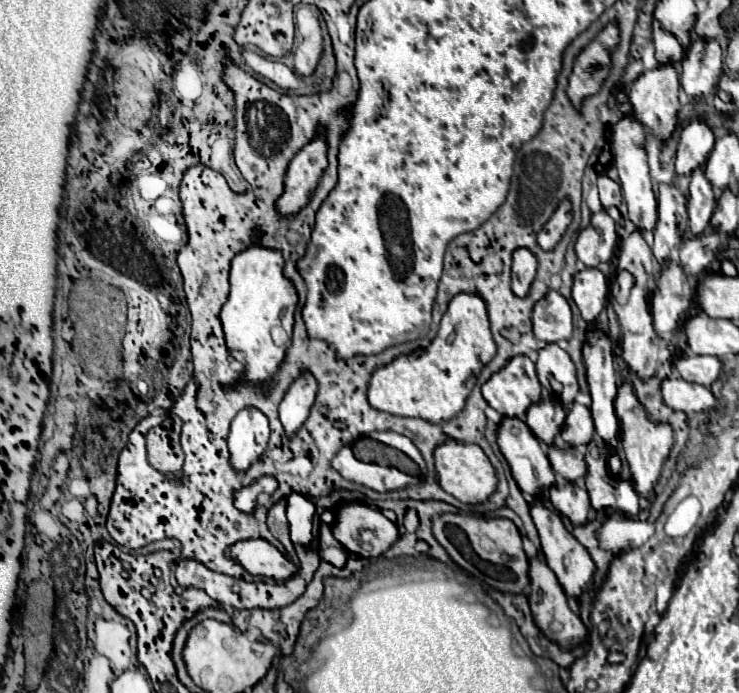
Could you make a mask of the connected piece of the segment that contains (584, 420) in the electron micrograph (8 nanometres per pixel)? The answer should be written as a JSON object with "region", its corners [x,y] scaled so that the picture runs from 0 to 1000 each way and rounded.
{"region":[[[775,582],[759,616],[759,633],[767,642],[794,642],[802,633],[802,605],[797,587]]]}

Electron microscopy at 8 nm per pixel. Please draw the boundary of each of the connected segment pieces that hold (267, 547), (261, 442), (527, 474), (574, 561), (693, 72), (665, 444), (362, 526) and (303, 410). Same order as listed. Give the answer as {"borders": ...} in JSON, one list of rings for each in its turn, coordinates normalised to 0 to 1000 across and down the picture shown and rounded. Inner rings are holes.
{"borders":[[[[332,778],[321,781],[310,789],[310,804],[321,810],[340,830],[361,830],[369,835],[391,835],[396,830],[399,815],[386,807],[383,798],[372,798],[372,792],[359,778]]],[[[332,587],[313,608],[310,651],[313,668],[321,680],[332,680],[353,659],[364,636],[364,605],[348,587]]],[[[681,602],[681,608],[675,610],[673,616],[673,642],[681,654],[681,659],[686,662],[689,668],[689,677],[691,677],[691,685],[694,691],[700,694],[702,706],[716,714],[716,717],[724,717],[729,711],[735,711],[737,706],[743,706],[748,697],[751,697],[751,683],[746,677],[746,668],[740,662],[740,657],[735,654],[732,648],[732,639],[727,636],[727,631],[721,628],[721,622],[716,622],[713,610],[705,608],[705,605],[694,605],[694,602]],[[691,616],[702,616],[702,628],[694,628],[691,625]]],[[[735,714],[724,717],[724,723],[719,726],[719,746],[721,746],[724,760],[727,760],[727,766],[729,766],[732,792],[735,792],[735,798],[737,798],[740,815],[743,815],[743,818],[748,821],[748,827],[754,830],[754,835],[756,835],[759,847],[765,850],[765,856],[770,856],[770,859],[775,859],[775,861],[783,861],[783,859],[794,850],[794,844],[797,844],[797,838],[800,838],[800,830],[802,830],[802,821],[805,821],[805,815],[802,815],[800,804],[797,804],[797,798],[794,798],[792,789],[786,789],[786,784],[765,763],[762,752],[759,752],[759,743],[751,740],[751,737],[746,737],[743,732],[737,732]]],[[[940,53],[940,59],[935,59],[935,65],[927,74],[927,82],[922,88],[922,123],[927,128],[927,134],[938,143],[949,143],[957,140],[959,134],[968,131],[970,114],[978,105],[978,71],[973,65],[970,56],[949,56]]],[[[840,547],[835,576],[832,576],[832,596],[835,596],[838,613],[840,613],[840,648],[846,654],[846,662],[848,662],[854,688],[857,688],[857,700],[862,703],[865,714],[876,717],[881,711],[884,700],[889,697],[889,691],[894,685],[897,665],[903,662],[905,648],[911,642],[911,619],[905,610],[884,608],[878,602],[873,587],[859,573],[857,556],[848,547]]],[[[467,723],[453,737],[453,755],[448,758],[448,766],[453,778],[475,798],[486,804],[513,804],[518,795],[524,795],[537,781],[537,760],[532,752],[526,752],[510,732],[494,729],[486,723]]],[[[410,535],[388,561],[380,584],[378,584],[378,605],[394,631],[407,610],[415,605],[418,590],[429,573],[429,550],[418,535]]]]}

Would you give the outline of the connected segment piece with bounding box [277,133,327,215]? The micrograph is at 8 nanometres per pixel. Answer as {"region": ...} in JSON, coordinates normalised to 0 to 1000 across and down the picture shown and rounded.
{"region":[[[429,192],[391,235],[386,255],[386,276],[375,290],[383,310],[399,310],[418,293],[418,281],[432,264],[442,241],[442,201]]]}

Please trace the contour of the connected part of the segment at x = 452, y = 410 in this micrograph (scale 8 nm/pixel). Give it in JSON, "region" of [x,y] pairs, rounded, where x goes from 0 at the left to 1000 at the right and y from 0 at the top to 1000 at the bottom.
{"region":[[[618,423],[597,460],[591,486],[575,509],[551,509],[505,535],[499,550],[502,587],[545,602],[572,602],[586,610],[616,602],[635,573],[651,530],[670,512],[673,501],[662,475],[659,440],[648,426]]]}

